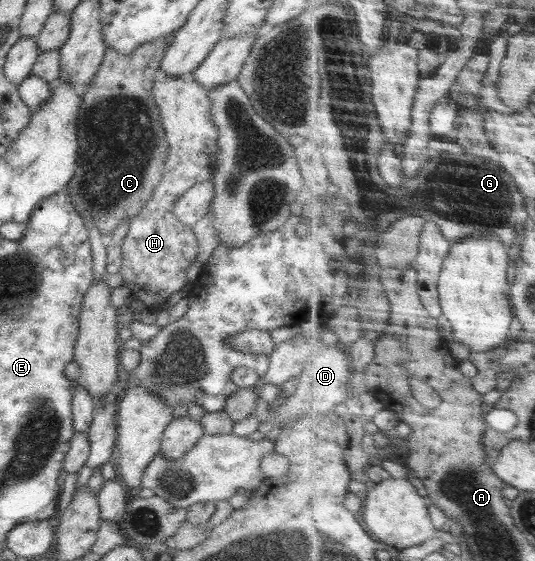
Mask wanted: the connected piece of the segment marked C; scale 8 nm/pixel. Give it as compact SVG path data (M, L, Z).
M160 37L129 55L108 47L93 83L77 87L82 99L77 118L78 158L67 193L87 227L93 224L103 235L112 234L125 217L131 220L139 214L160 182L168 143L152 87L168 44Z

